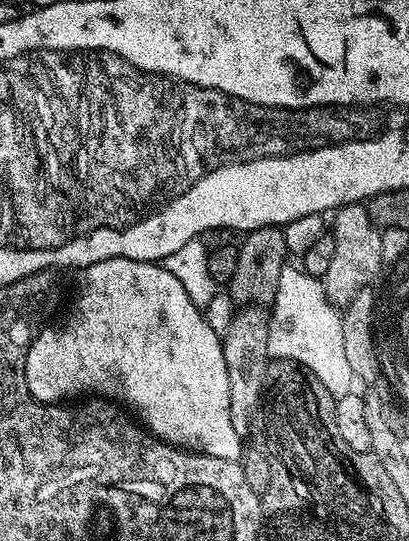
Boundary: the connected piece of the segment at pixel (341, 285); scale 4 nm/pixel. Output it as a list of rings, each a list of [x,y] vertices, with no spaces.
[[[359,202],[341,206],[331,215],[330,233],[334,240],[334,257],[322,281],[328,301],[337,308],[343,308],[355,296],[352,289],[373,281],[379,275],[376,273],[379,272],[380,265],[384,262],[383,236],[385,235],[381,227],[372,223],[367,205]]]

